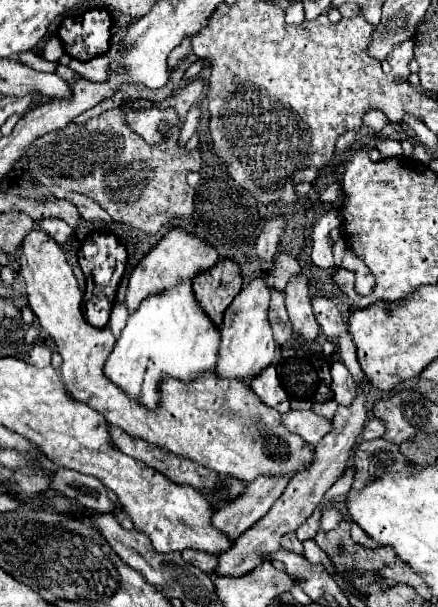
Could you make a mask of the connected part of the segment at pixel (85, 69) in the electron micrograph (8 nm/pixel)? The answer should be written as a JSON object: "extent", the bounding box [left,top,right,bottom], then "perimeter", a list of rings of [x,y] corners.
{"extent":[70,28,124,82],"perimeter":[[[114,28],[112,32],[112,38],[110,38],[110,48],[108,52],[100,54],[100,56],[94,56],[92,60],[88,62],[78,62],[78,60],[70,60],[70,68],[90,80],[90,82],[106,82],[110,78],[110,64],[116,60],[120,48],[124,48],[124,38],[120,36],[120,28]]]}

